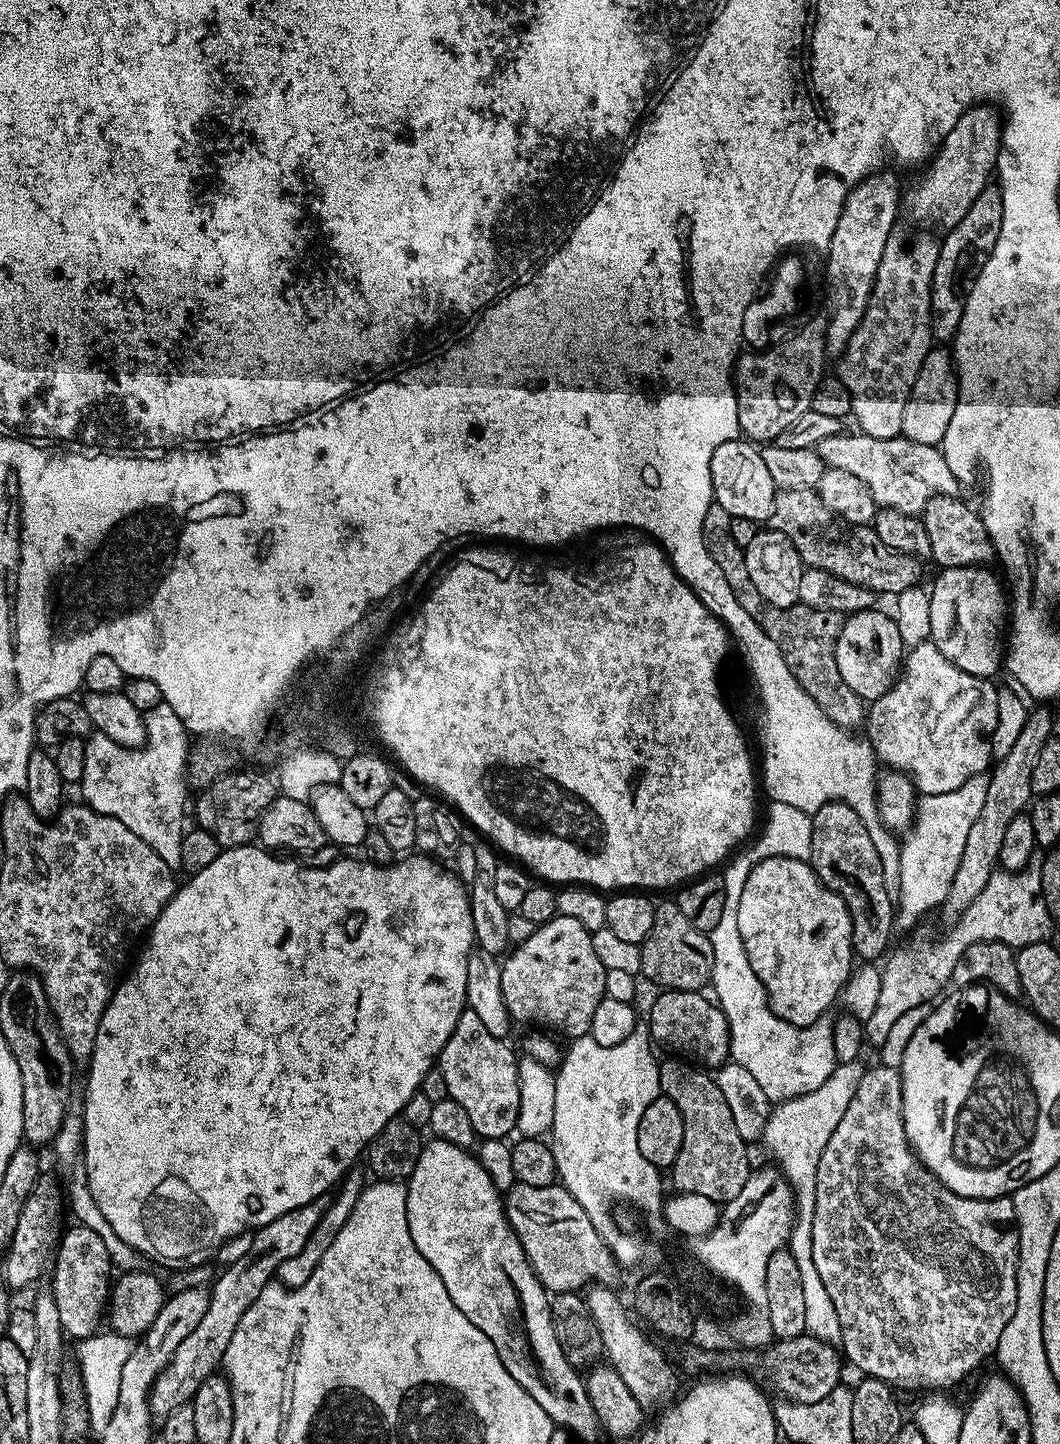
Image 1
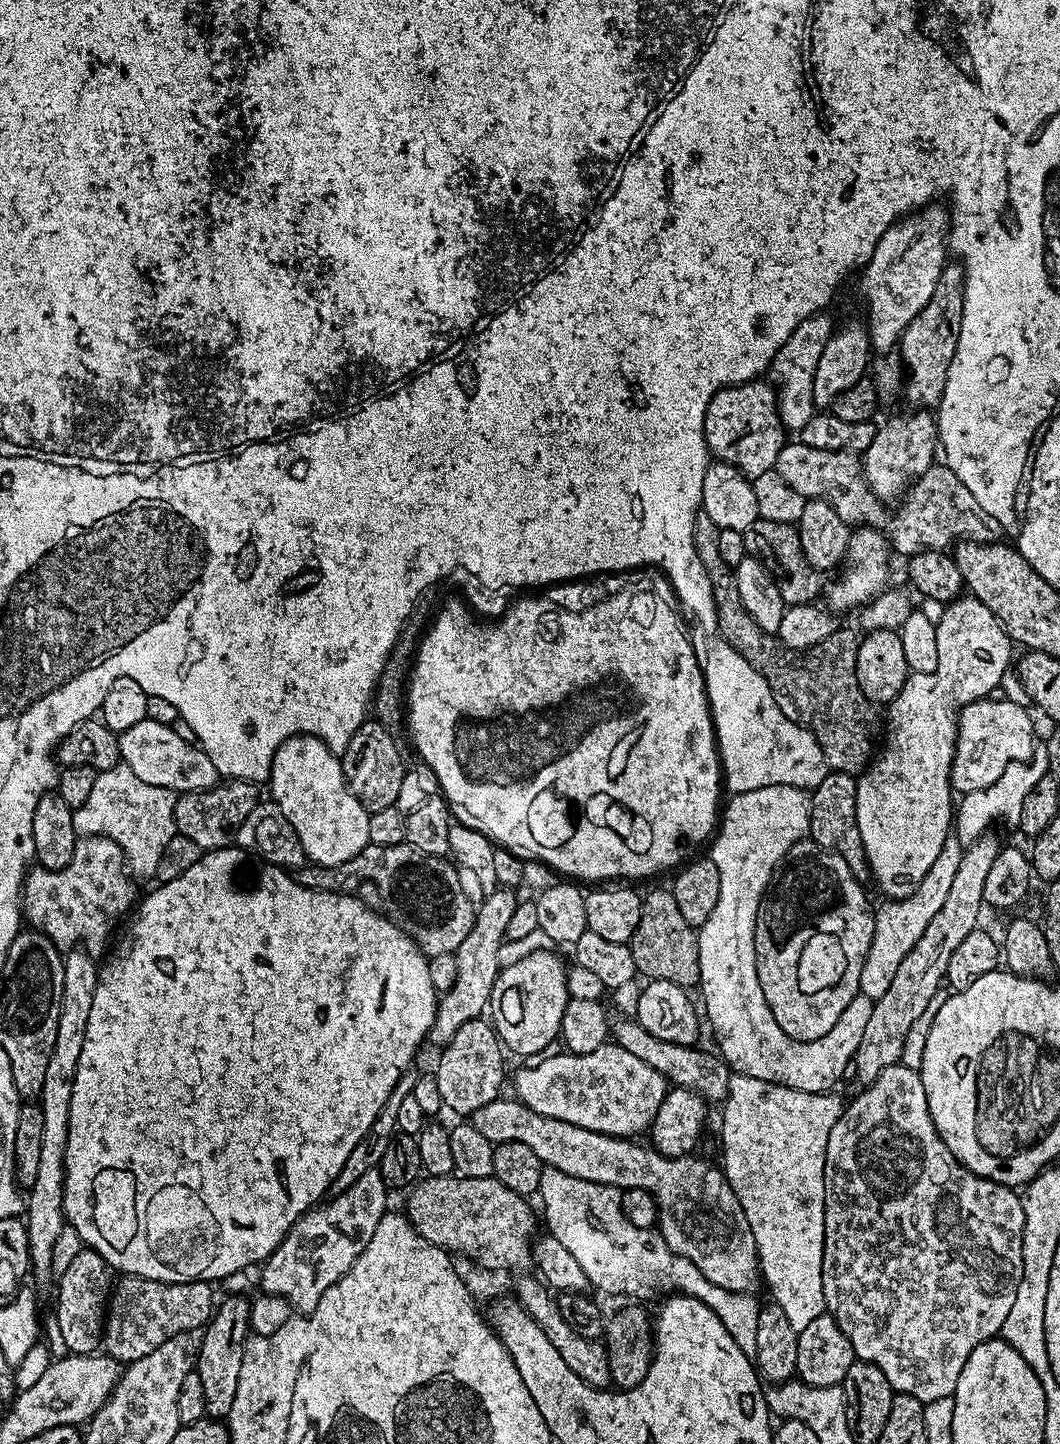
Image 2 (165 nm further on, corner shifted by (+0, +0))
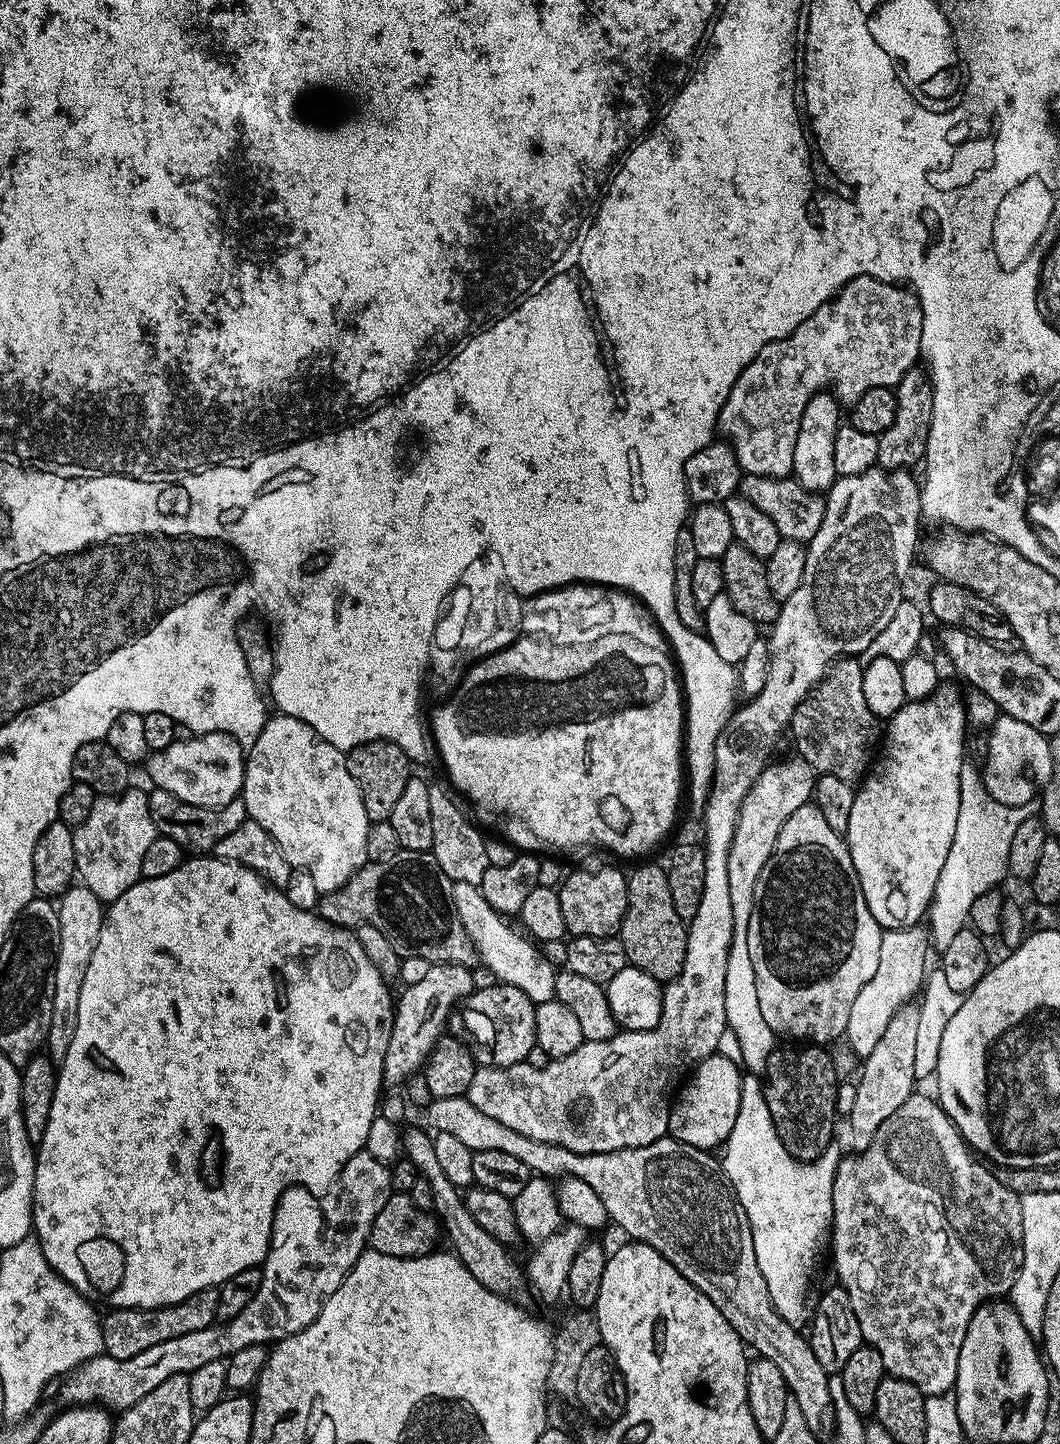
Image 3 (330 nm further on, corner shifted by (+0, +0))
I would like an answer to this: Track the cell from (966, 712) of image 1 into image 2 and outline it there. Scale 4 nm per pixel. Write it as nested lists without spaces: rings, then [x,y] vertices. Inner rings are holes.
[[[1007,698],[976,700],[960,710],[956,725],[956,753],[950,770],[952,787],[963,794],[994,786],[1007,768],[1033,759],[1036,728],[1023,703]]]

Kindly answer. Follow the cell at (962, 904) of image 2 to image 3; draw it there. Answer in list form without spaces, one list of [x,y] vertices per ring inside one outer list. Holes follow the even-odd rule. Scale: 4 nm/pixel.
[[[915,1003],[903,1004],[890,1018],[890,1026],[886,1026],[886,1034],[878,1038],[878,1046],[870,1050],[868,1056],[863,1057],[864,1069],[860,1072],[860,1080],[855,1081],[857,1096],[854,1098],[853,1112],[846,1117],[846,1123],[852,1127],[852,1136],[860,1143],[867,1146],[876,1136],[876,1132],[906,1102],[906,1098],[914,1095],[915,1084],[918,1077],[914,1074],[914,1049],[918,1039],[919,1007]]]

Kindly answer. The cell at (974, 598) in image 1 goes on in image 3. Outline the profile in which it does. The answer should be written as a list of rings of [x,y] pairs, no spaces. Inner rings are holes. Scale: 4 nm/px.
[[[947,682],[941,683],[925,700],[905,702],[887,721],[888,737],[882,740],[885,756],[873,763],[856,788],[846,843],[866,906],[870,906],[870,914],[874,914],[881,929],[914,928],[927,917],[938,874],[942,874],[950,842],[954,842],[954,826],[958,826],[960,779],[966,766],[964,727],[969,724],[965,697]]]

